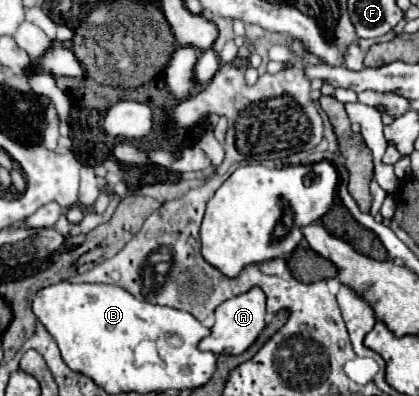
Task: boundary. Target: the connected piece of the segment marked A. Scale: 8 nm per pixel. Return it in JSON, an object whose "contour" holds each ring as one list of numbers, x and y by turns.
{"contour":[[252,287,250,291,236,295,228,301,224,301,222,305,218,305,214,317,216,317,216,323,214,323,210,335,204,337,198,343,198,347,202,351,212,351,214,355,220,355,220,353,240,355,256,341,260,331,266,327,266,321,264,321,264,317,266,317,266,297,264,297,260,287]]}

